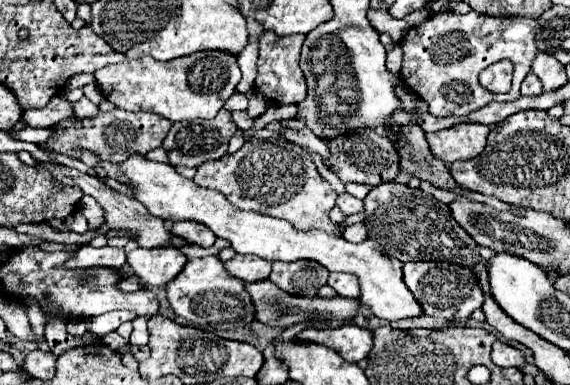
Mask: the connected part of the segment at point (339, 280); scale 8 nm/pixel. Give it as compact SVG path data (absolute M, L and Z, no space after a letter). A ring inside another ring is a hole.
M332 272L330 278L328 278L328 284L330 284L340 296L348 296L348 298L358 298L358 296L360 296L360 286L358 286L354 274Z

